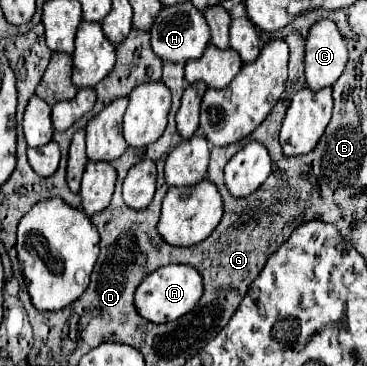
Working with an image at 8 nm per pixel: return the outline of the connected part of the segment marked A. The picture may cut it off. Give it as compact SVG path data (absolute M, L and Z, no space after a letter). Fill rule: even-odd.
M166 265L146 275L146 279L142 279L142 283L136 287L136 293L134 293L134 305L138 315L142 315L144 319L152 323L168 323L192 311L194 305L200 301L200 297L202 297L202 277L194 267Z

